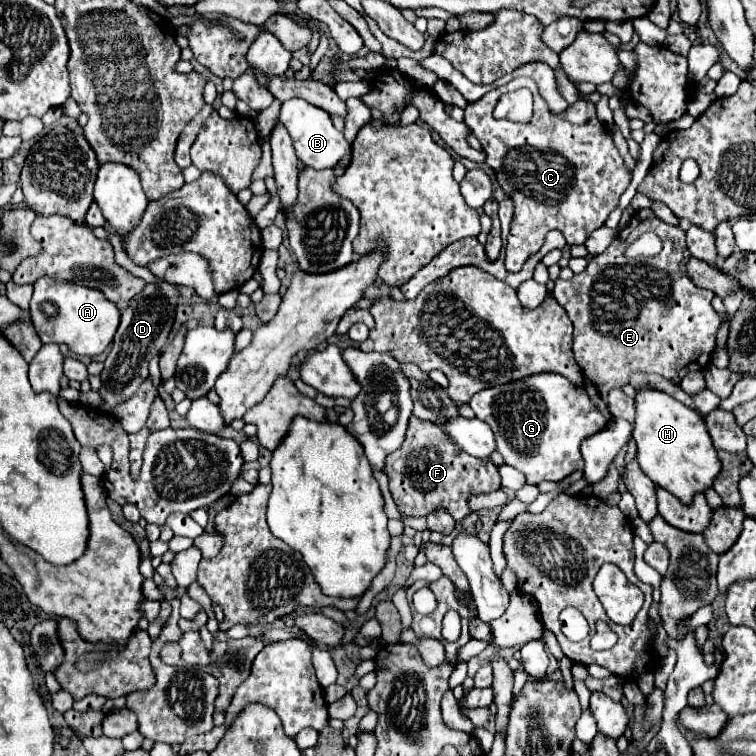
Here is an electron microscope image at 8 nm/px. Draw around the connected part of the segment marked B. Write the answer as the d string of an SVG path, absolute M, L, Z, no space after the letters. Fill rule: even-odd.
M289 99L283 103L281 107L281 115L279 115L281 125L285 125L287 133L293 139L293 147L297 151L297 159L311 169L333 169L341 157L347 153L349 143L345 141L343 133L337 131L329 119L329 113L325 113L323 109L303 101L303 99Z

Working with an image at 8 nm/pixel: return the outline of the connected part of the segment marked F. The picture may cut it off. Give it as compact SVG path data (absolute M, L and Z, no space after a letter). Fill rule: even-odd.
M411 417L401 449L385 459L383 471L389 477L391 497L401 515L425 517L437 509L445 509L459 523L471 513L469 497L473 493L497 491L501 487L501 477L489 459L465 455L439 431L439 425Z

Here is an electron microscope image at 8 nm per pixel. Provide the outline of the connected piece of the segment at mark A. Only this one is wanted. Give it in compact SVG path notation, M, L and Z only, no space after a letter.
M41 277L35 283L29 313L33 327L43 343L57 343L57 345L65 343L71 353L89 357L99 355L107 349L119 325L117 307L111 301L107 301L101 295L101 291L69 281L55 281L51 277Z

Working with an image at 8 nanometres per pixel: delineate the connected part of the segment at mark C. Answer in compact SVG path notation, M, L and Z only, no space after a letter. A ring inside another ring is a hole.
M517 77L511 83L489 91L477 103L469 103L467 109L465 109L465 125L483 145L483 151L487 155L487 165L495 171L499 187L515 203L515 215L513 215L513 223L511 223L507 257L505 257L505 269L511 271L511 273L521 271L523 263L543 247L545 235L551 229L561 231L567 245L583 245L595 229L605 225L607 215L617 207L621 195L631 183L631 173L627 171L627 167L625 167L625 163L621 159L615 143L613 143L609 127L605 127L597 119L595 105L579 99L575 105L567 107L561 115L553 115L549 111L549 107L545 105L545 99L539 95L537 83L529 77ZM519 87L527 87L533 93L535 111L533 111L531 123L521 125L521 123L495 119L493 109L497 105L499 97L503 93L515 91Z

